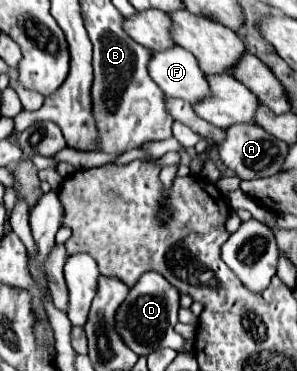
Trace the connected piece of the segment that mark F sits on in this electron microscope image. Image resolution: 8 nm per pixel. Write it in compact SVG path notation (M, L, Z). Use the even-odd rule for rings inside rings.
M183 47L153 53L149 73L167 97L177 97L189 103L199 103L211 97L207 77L199 69L195 55Z

